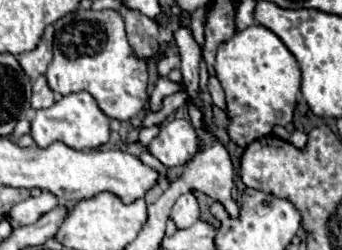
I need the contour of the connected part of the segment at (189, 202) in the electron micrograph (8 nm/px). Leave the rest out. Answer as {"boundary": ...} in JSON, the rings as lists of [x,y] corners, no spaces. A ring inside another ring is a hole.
{"boundary":[[[184,193],[176,199],[170,217],[176,221],[178,229],[186,229],[190,227],[194,221],[200,219],[200,209],[198,209],[198,201],[194,197],[194,193]]]}

